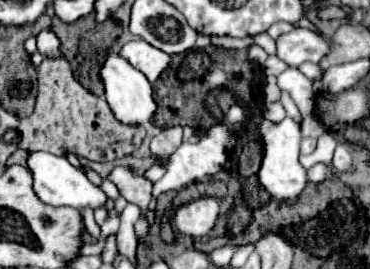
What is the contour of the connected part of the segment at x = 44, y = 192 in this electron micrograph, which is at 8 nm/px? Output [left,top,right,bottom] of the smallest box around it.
[27,152,107,208]

